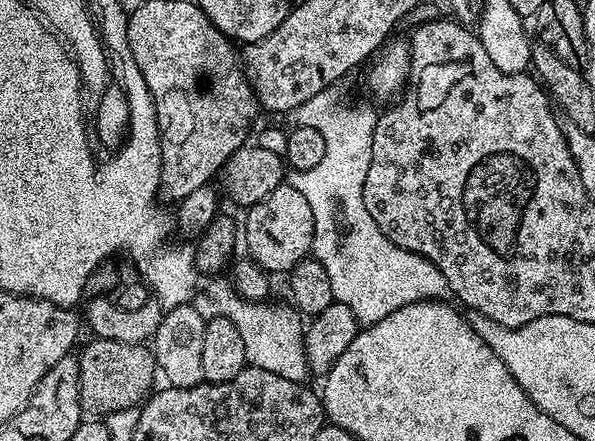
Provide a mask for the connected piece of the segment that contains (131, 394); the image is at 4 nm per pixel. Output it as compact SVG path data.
M101 337L89 342L78 353L78 399L81 414L92 419L106 419L112 413L137 408L153 388L152 380L158 377L156 359L151 348L147 344L114 343L114 339Z

